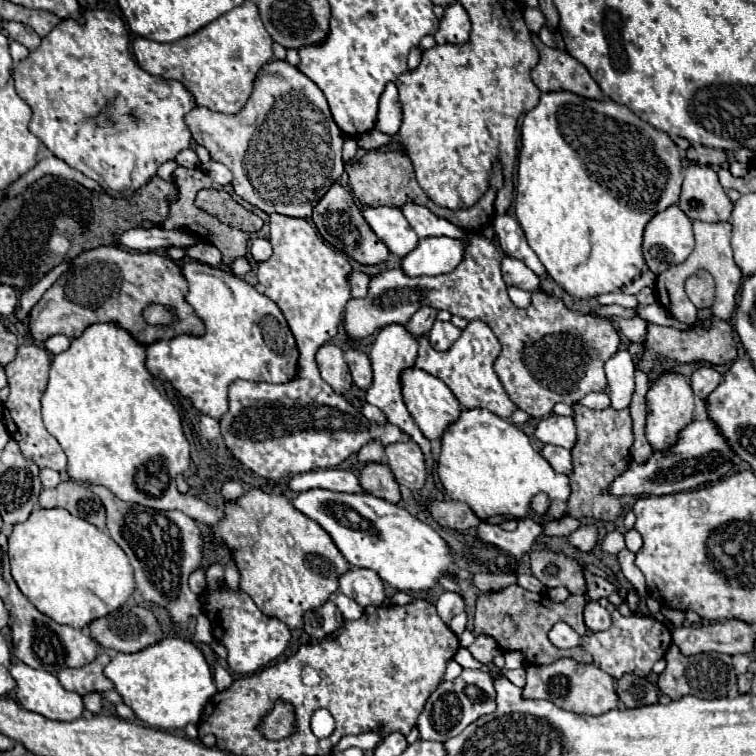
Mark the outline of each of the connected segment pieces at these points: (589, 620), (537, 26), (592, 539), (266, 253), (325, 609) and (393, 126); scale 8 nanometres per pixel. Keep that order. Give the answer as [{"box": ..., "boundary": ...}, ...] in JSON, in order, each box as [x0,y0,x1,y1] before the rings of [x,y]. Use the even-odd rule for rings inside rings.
[{"box":[584,601,610,631],"boundary":[[[588,601],[584,609],[584,621],[590,631],[604,631],[610,627],[610,613],[596,601]]]},{"box":[524,9,546,33],"boundary":[[[526,9],[524,11],[524,21],[526,21],[526,25],[532,33],[538,33],[544,27],[546,19],[544,19],[542,11],[538,11],[538,9]]]},{"box":[568,523,598,553],"boundary":[[[592,523],[578,527],[574,533],[568,535],[568,543],[584,553],[592,553],[596,543],[598,543],[598,527]]]},{"box":[250,238,272,263],"boundary":[[[255,238],[250,245],[250,253],[254,257],[256,263],[262,263],[263,261],[268,260],[268,257],[272,255],[272,247],[269,240],[265,238]]]},{"box":[304,601,344,639],"boundary":[[[326,601],[322,607],[304,613],[304,631],[316,639],[334,633],[336,629],[342,627],[342,623],[344,623],[342,613],[338,611],[338,607],[334,607],[332,601]]]},{"box":[376,83,402,135],"boundary":[[[388,83],[380,97],[376,129],[388,135],[396,135],[400,125],[402,125],[402,105],[398,99],[398,89],[394,83]]]}]

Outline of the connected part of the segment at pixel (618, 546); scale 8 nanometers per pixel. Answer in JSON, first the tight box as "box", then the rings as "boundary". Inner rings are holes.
{"box":[602,531,626,553],"boundary":[[[610,531],[606,537],[604,537],[604,541],[602,541],[602,549],[604,551],[608,551],[608,553],[618,553],[618,551],[622,551],[626,545],[624,545],[624,533],[620,533],[620,531]]]}

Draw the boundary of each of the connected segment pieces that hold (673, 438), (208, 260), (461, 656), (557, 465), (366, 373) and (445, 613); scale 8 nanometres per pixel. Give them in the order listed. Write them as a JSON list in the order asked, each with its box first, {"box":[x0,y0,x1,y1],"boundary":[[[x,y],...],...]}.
[{"box":[646,373,694,451],"boundary":[[[670,373],[660,377],[646,395],[648,405],[648,423],[646,423],[646,439],[654,451],[668,451],[676,445],[678,433],[692,421],[694,413],[694,393],[686,377],[678,373]]]},{"box":[186,241,222,267],"boundary":[[[200,241],[194,247],[188,247],[186,253],[190,259],[206,263],[210,267],[218,267],[222,263],[222,253],[212,243],[206,243],[206,241]]]},{"box":[454,647,490,671],"boundary":[[[460,647],[458,649],[458,653],[456,653],[456,657],[454,657],[464,669],[466,667],[472,667],[472,669],[484,669],[484,671],[490,671],[490,667],[486,667],[486,665],[480,665],[472,655],[470,655],[470,651],[468,649],[464,649],[464,647]]]},{"box":[542,445,572,475],"boundary":[[[546,445],[546,449],[542,449],[542,453],[546,455],[546,461],[552,465],[552,469],[556,473],[564,473],[570,475],[572,473],[571,451],[564,447],[554,447],[554,445]]]},{"box":[344,349,372,391],"boundary":[[[350,349],[344,353],[344,359],[350,367],[350,373],[352,373],[352,379],[354,379],[354,385],[362,391],[366,391],[370,385],[372,385],[372,365],[370,365],[370,359],[366,353],[362,351],[356,351],[356,349]]]},{"box":[436,591,464,625],"boundary":[[[444,591],[444,593],[438,597],[438,601],[436,601],[436,611],[438,611],[440,619],[448,625],[454,615],[464,613],[464,599],[462,599],[460,595],[456,595],[456,593]]]}]

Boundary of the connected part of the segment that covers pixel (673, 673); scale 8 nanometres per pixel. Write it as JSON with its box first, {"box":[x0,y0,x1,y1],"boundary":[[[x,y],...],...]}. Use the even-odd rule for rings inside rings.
{"box":[658,645,736,699],"boundary":[[[670,645],[666,651],[666,669],[658,677],[658,687],[670,699],[682,699],[684,695],[696,695],[702,699],[718,699],[732,695],[730,691],[736,687],[736,673],[732,667],[732,657],[724,653],[700,653],[700,655],[682,655],[676,645]]]}

